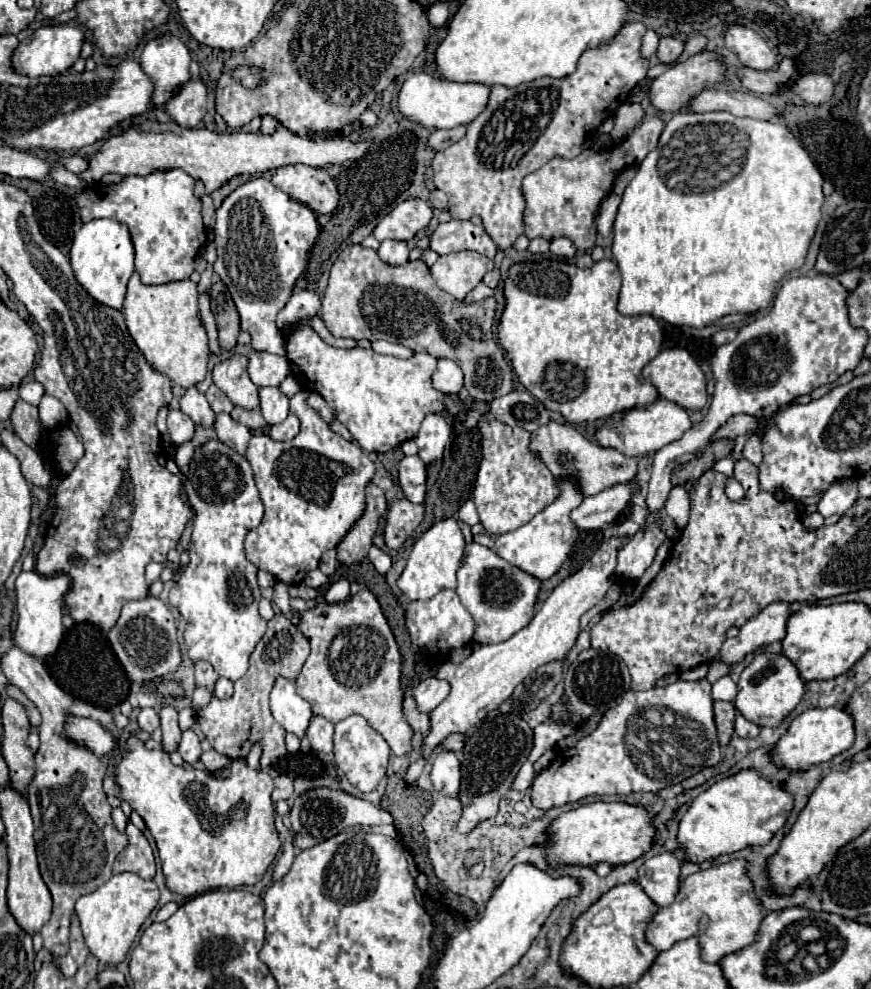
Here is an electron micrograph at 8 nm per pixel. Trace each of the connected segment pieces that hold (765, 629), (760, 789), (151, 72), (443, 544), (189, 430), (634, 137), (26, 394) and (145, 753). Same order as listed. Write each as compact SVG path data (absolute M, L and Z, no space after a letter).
M788 602L770 604L758 616L748 620L740 628L736 638L728 638L722 644L722 650L716 656L716 660L726 660L728 664L736 664L748 652L754 652L756 648L782 640L786 636L786 622L790 614L792 614L792 608Z
M746 768L734 776L722 778L702 792L680 820L678 842L686 850L686 860L704 862L714 860L722 854L738 852L746 846L768 844L772 836L784 828L794 798L782 786L774 786L758 770Z
M164 34L146 42L140 66L146 76L154 82L156 106L164 106L180 88L190 80L190 50L182 40L172 34Z
M446 518L436 522L430 530L426 530L414 544L412 554L408 558L408 564L398 578L398 588L410 598L410 600L428 600L434 594L438 594L444 588L456 588L456 572L458 566L462 566L462 554L464 554L464 536L460 532L460 526L456 518Z
M170 410L168 432L170 432L170 438L176 446L190 442L194 438L194 430L196 430L196 424L186 414L182 414L180 410Z
M658 116L652 120L644 120L634 130L634 134L630 134L610 152L584 150L580 156L572 160L552 158L540 170L528 174L522 182L522 192L526 196L526 210L524 210L526 236L528 238L542 236L546 240L568 236L574 240L578 250L584 252L592 248L596 242L596 212L604 196L608 196L608 192L612 190L616 174L630 164L640 164L644 156L656 148L662 128L664 120Z
M35 380L22 383L19 387L19 397L34 406L40 404L42 394L44 394L44 388Z
M66 714L62 736L90 750L98 758L110 758L110 766L114 766L116 760L114 778L120 786L120 796L144 818L148 830L152 832L158 846L162 872L166 876L166 886L170 892L180 894L184 898L192 898L214 888L252 886L274 862L280 850L280 840L274 826L274 802L270 798L274 790L274 780L268 772L252 770L246 766L244 760L234 760L232 774L228 778L214 778L208 770L172 764L166 752L146 748L136 734L130 734L126 740L122 740L104 730L98 720L80 718L74 714Z

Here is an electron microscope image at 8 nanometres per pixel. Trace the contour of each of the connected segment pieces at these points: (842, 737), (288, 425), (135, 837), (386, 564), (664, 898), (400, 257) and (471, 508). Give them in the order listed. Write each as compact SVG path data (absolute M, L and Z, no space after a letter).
M838 706L812 708L796 716L788 732L776 742L772 754L774 762L788 770L808 770L820 762L828 762L832 756L848 750L854 742L854 720Z
M288 414L288 418L282 422L282 424L276 424L276 426L270 426L268 430L268 436L272 440L292 440L300 430L300 422L294 414Z
M128 824L126 836L128 836L128 846L118 854L114 862L114 874L134 872L140 878L154 878L156 864L146 836L134 824Z
M372 546L372 548L370 548L368 558L370 558L370 562L374 564L374 568L376 568L380 574L386 574L386 572L390 570L390 566L392 566L390 556L388 556L386 552L382 552L378 546Z
M662 852L644 862L644 866L638 870L638 882L658 906L670 906L678 894L680 868L680 858L676 858L672 852Z
M384 240L378 248L378 256L390 266L402 266L408 262L408 246L402 240Z
M468 500L468 502L458 510L458 518L460 518L462 522L466 522L468 526L474 526L474 524L478 524L478 522L480 522L478 512L476 512L476 506L474 506L474 502L472 502L472 500Z

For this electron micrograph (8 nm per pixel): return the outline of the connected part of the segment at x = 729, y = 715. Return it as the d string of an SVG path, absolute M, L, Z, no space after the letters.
M716 700L714 702L714 718L716 718L716 726L718 726L720 746L726 746L730 742L730 738L734 736L734 718L736 718L734 702Z

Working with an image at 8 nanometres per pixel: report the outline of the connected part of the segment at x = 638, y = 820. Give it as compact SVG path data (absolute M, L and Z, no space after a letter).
M592 802L560 814L552 822L548 834L548 862L552 866L558 864L592 866L598 862L618 866L634 862L636 858L646 854L652 846L656 830L650 814L642 806L632 806L626 802Z

